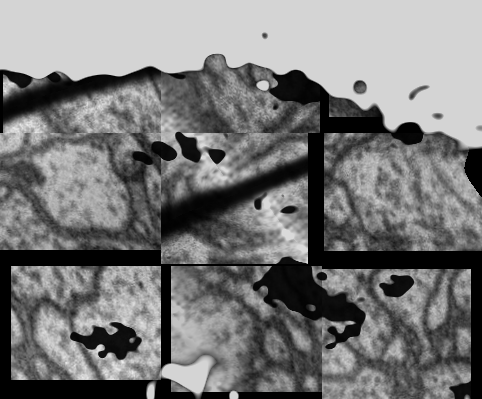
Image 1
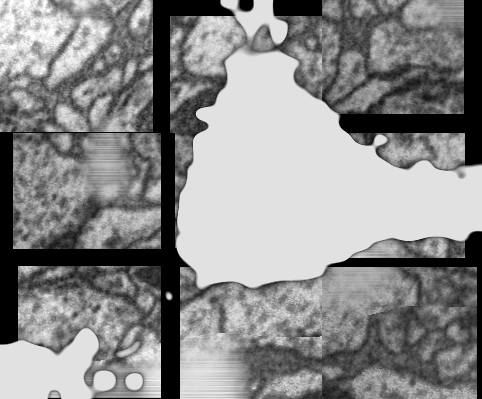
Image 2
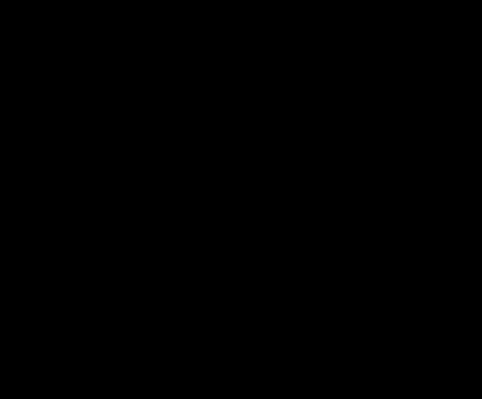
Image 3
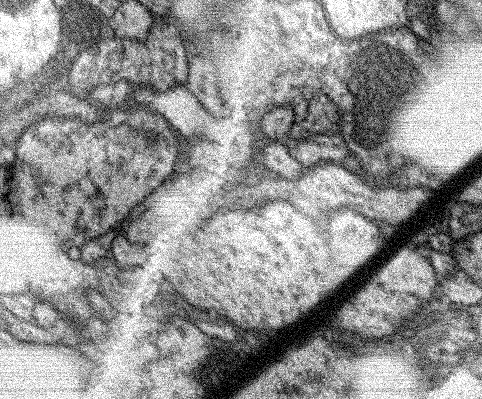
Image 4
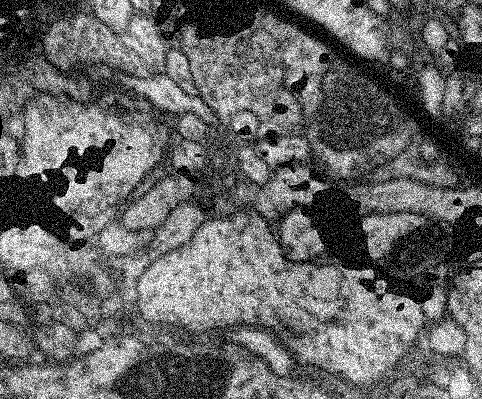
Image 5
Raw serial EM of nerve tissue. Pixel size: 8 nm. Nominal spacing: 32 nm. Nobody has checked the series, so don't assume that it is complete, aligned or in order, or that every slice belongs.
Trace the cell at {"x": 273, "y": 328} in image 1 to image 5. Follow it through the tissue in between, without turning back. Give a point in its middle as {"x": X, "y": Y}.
{"x": 192, "y": 126}

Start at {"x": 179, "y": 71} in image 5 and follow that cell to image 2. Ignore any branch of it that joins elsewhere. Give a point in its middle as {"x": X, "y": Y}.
{"x": 352, "y": 63}

